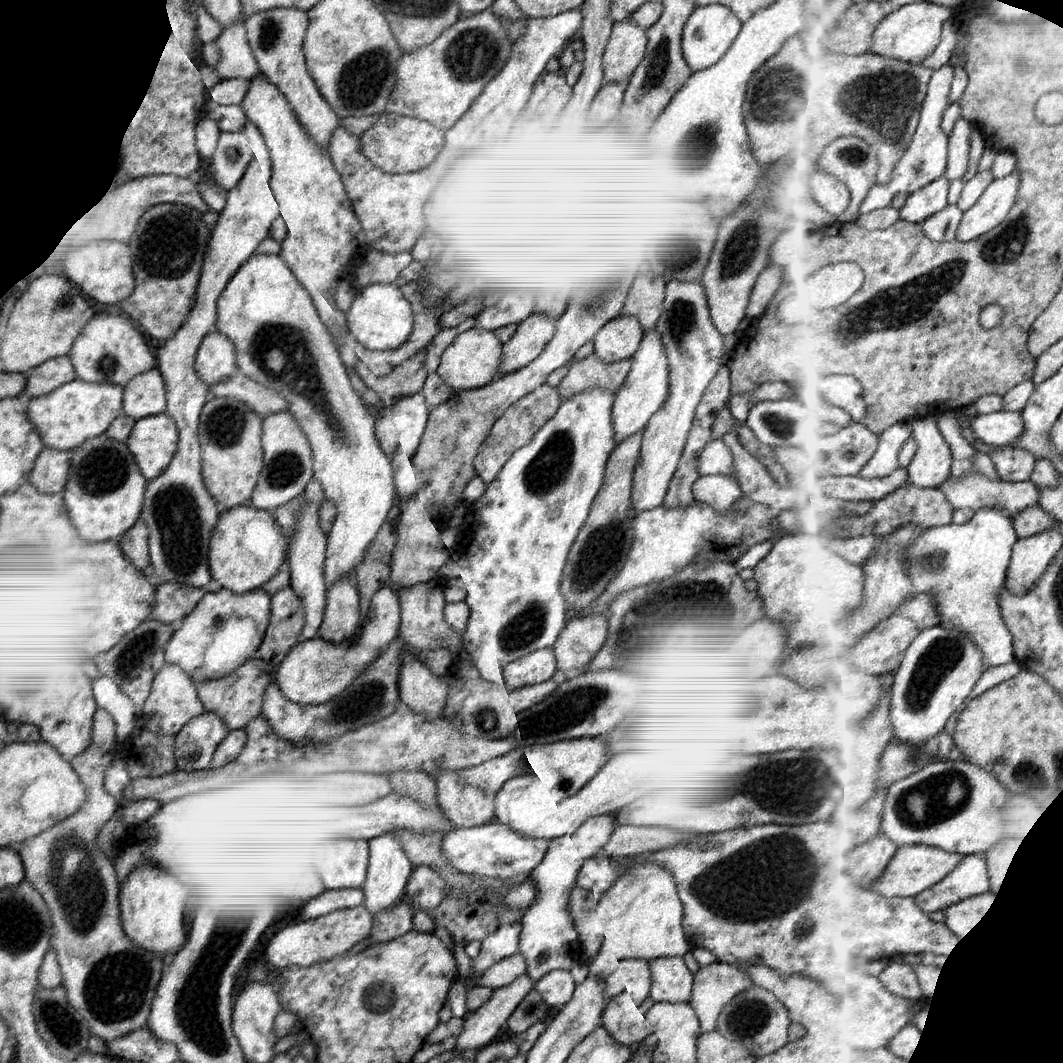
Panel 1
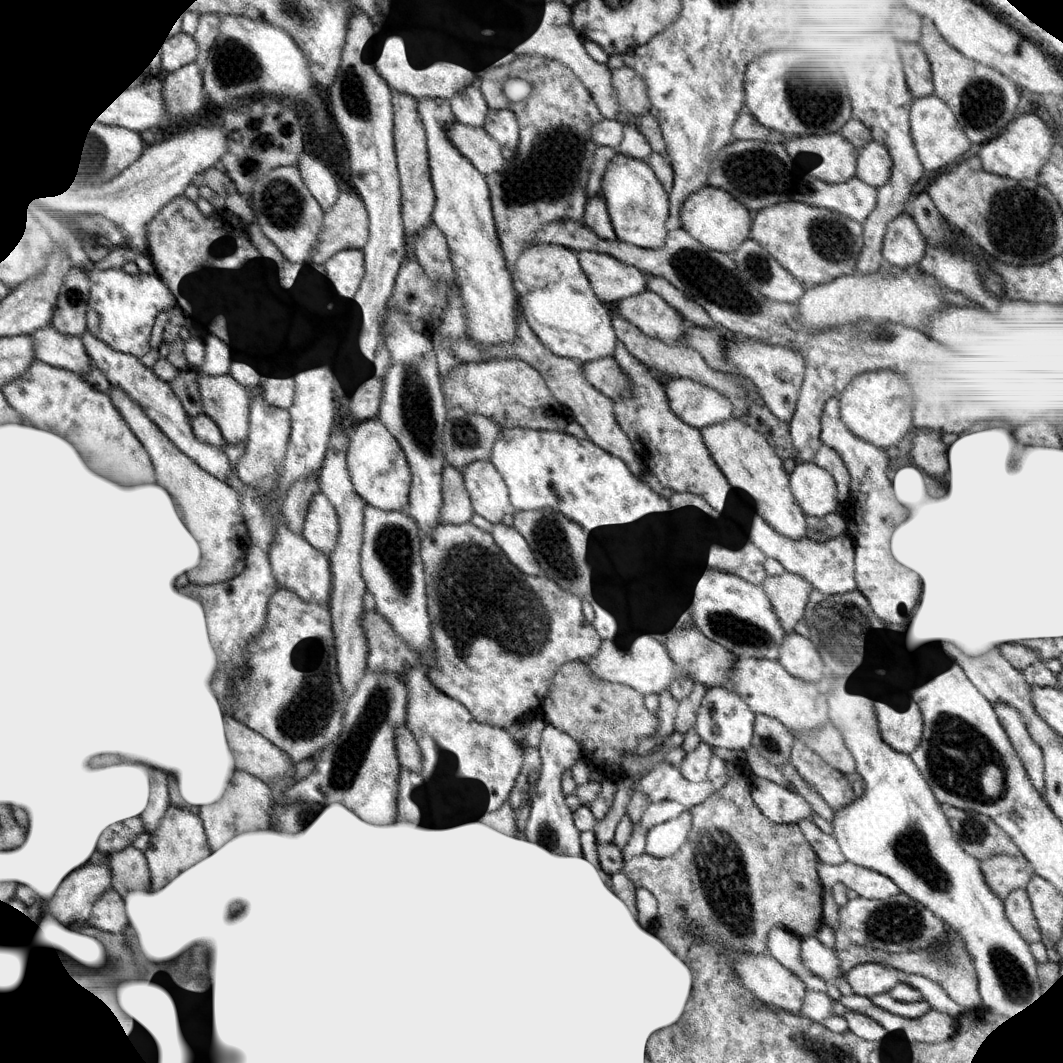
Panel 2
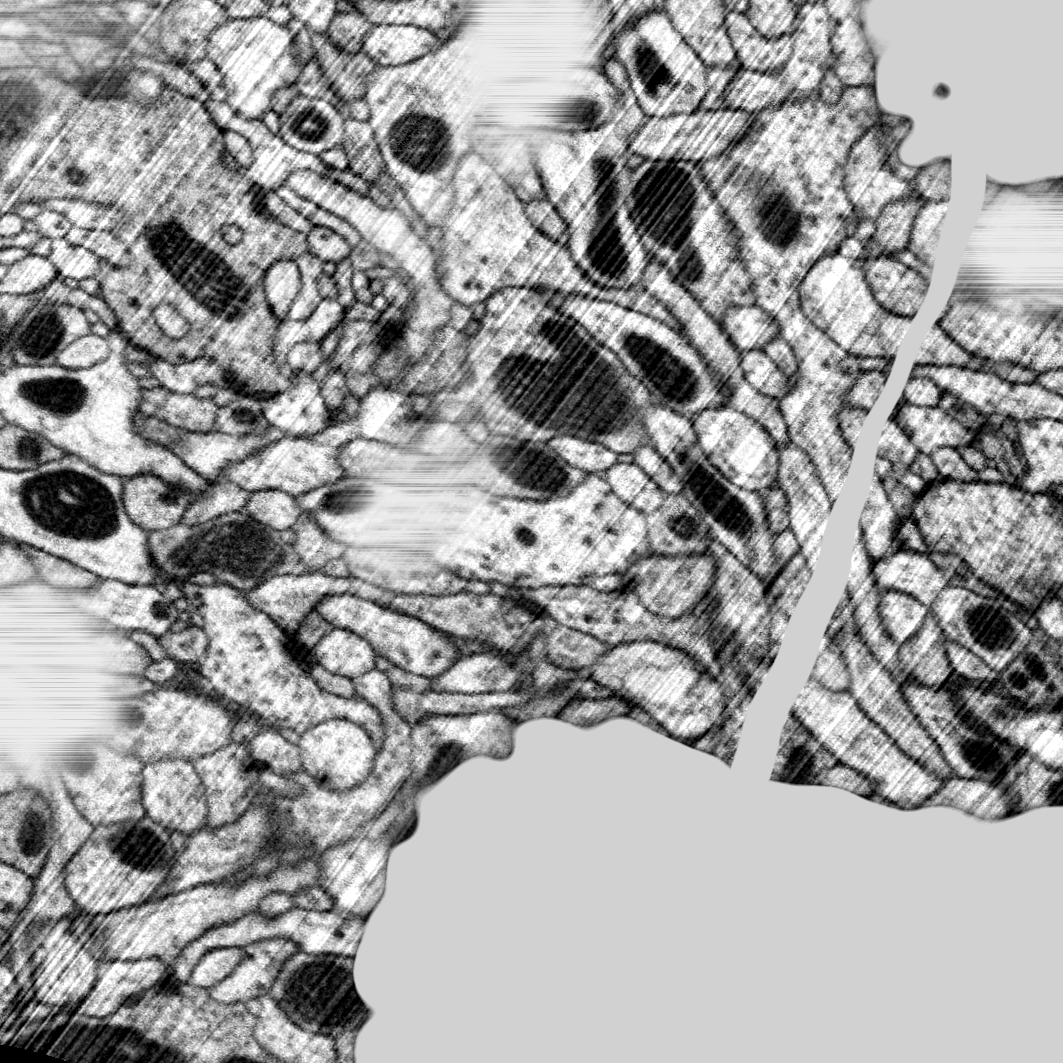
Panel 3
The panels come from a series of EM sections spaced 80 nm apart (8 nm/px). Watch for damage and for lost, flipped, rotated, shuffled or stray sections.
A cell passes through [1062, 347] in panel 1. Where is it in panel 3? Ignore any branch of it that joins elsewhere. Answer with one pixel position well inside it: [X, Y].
[179, 79]

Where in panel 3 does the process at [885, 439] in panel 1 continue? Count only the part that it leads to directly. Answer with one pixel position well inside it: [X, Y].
[318, 217]

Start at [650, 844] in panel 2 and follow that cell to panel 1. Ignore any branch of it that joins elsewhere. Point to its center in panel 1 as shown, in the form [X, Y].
[841, 390]

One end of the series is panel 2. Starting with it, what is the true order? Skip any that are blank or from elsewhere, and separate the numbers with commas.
2, 3, 1

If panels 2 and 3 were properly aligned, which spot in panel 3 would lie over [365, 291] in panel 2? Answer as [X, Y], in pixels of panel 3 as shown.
[873, 600]

